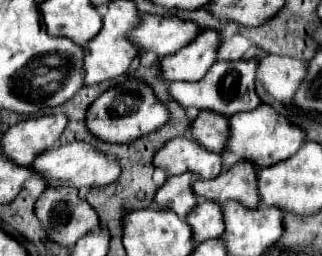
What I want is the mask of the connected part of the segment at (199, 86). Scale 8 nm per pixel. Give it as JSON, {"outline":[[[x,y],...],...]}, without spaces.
{"outline":[[[221,61],[215,63],[213,69],[207,71],[207,75],[195,83],[191,81],[179,81],[169,85],[169,97],[177,101],[181,107],[195,107],[195,109],[209,109],[215,113],[221,113],[225,117],[231,117],[233,113],[239,111],[253,111],[259,107],[259,97],[253,89],[255,83],[255,71],[257,71],[257,61]]]}

